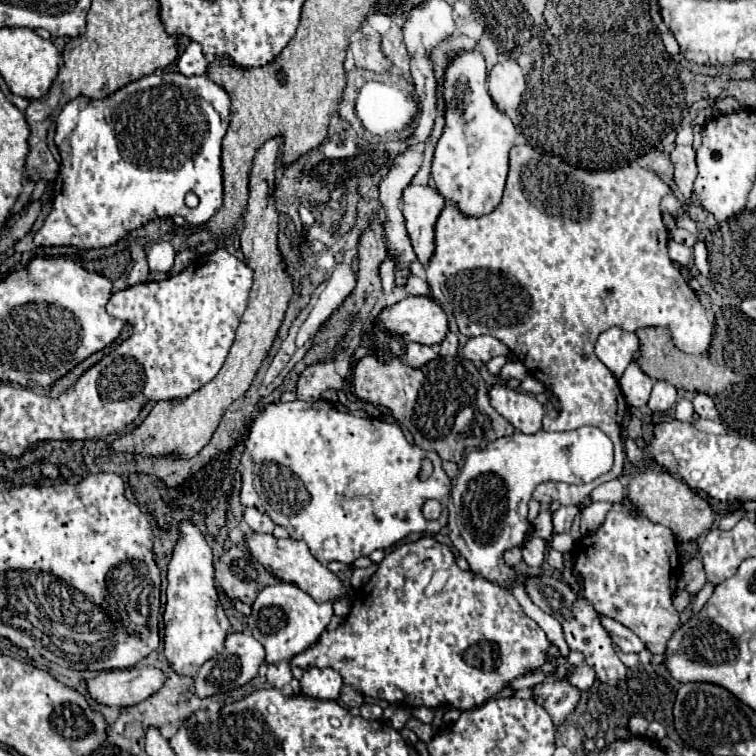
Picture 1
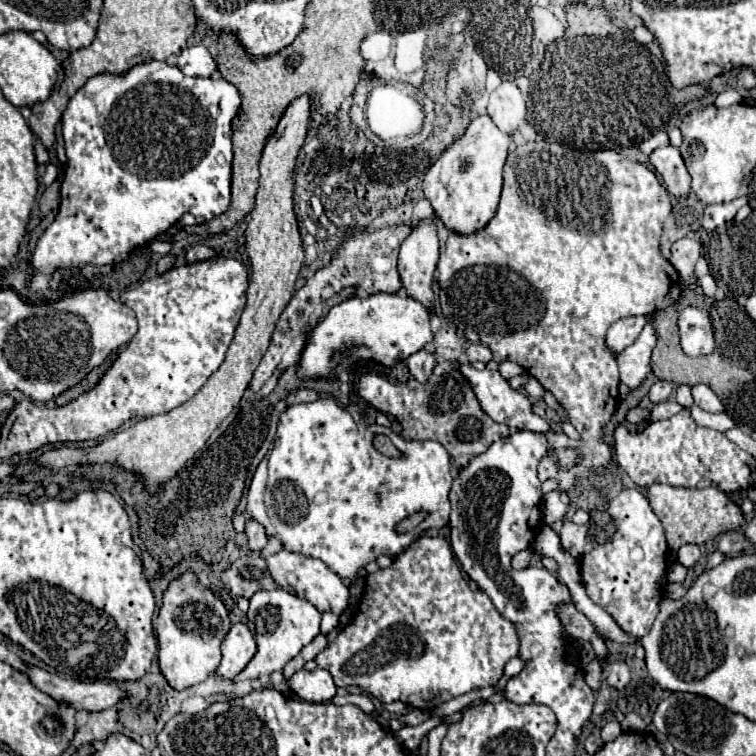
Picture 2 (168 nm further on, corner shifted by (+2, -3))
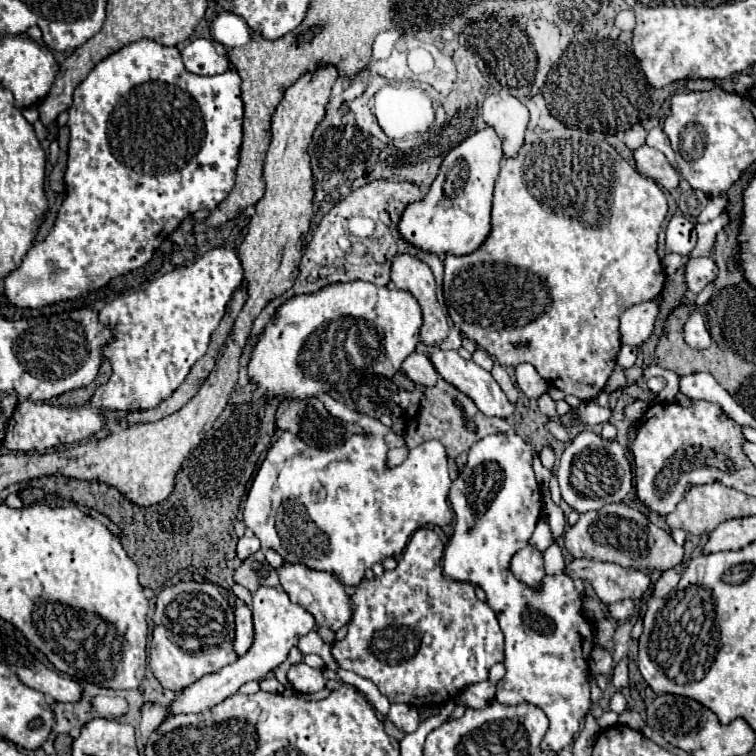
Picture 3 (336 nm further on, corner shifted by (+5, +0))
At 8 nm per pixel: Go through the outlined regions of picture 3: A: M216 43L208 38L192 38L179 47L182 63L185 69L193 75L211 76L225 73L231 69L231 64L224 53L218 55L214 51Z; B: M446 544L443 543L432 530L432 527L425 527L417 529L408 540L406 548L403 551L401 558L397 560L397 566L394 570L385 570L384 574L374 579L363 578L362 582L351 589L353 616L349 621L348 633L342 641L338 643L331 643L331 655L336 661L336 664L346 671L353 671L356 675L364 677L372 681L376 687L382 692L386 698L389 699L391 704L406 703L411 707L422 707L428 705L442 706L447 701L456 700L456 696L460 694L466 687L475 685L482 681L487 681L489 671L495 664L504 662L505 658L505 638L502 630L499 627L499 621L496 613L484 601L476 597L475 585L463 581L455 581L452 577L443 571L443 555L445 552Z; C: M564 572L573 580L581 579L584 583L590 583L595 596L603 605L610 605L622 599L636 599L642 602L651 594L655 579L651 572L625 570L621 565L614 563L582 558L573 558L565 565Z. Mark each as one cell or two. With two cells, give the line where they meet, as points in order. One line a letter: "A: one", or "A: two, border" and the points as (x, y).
A: one
B: one
C: one

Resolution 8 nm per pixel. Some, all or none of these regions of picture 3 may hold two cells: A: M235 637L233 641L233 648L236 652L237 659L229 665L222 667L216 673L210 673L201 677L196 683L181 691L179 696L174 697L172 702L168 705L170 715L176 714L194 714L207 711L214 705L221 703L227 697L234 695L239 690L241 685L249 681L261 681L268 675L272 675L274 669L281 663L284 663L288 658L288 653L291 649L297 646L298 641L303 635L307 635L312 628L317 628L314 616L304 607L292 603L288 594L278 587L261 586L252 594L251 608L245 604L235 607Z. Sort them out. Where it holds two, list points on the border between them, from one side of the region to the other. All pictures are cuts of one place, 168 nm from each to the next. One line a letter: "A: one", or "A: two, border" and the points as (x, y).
A: two, border (251, 608), (253, 640), (246, 652), (237, 657)

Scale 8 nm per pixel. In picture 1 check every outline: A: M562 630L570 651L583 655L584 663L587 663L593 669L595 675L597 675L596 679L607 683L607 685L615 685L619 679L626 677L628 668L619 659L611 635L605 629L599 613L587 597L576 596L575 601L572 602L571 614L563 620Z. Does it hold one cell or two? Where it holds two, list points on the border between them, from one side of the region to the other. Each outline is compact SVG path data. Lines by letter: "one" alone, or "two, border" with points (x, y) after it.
A: one

